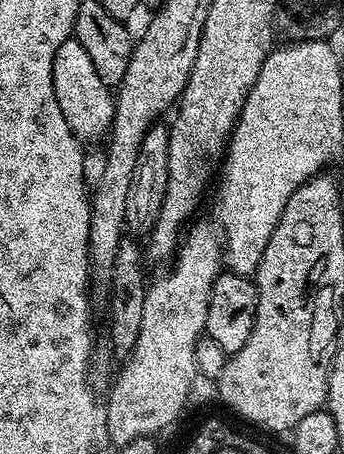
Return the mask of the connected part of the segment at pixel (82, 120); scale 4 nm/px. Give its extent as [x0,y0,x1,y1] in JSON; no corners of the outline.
[52,36,115,144]

